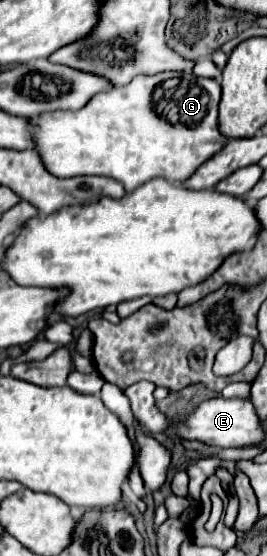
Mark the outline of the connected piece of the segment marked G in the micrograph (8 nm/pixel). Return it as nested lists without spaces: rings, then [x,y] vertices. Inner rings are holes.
[[[177,70],[177,72],[159,72],[159,74],[141,74],[141,76],[135,76],[129,84],[125,86],[115,86],[113,90],[109,92],[101,92],[97,96],[93,96],[81,110],[75,110],[75,112],[47,112],[47,114],[41,114],[39,118],[35,118],[33,122],[39,126],[37,134],[35,134],[35,144],[37,144],[37,150],[45,162],[45,168],[57,176],[57,178],[71,178],[71,176],[107,176],[107,178],[115,178],[117,182],[123,184],[123,188],[127,192],[133,192],[135,188],[139,188],[141,184],[161,176],[161,178],[167,178],[169,182],[173,184],[183,184],[183,180],[187,180],[189,176],[193,176],[193,172],[205,164],[205,160],[211,160],[217,152],[221,152],[221,148],[229,142],[227,136],[223,136],[219,132],[219,124],[217,124],[217,104],[221,100],[221,86],[215,78],[199,78],[195,76],[193,72],[187,72],[187,70]]]

